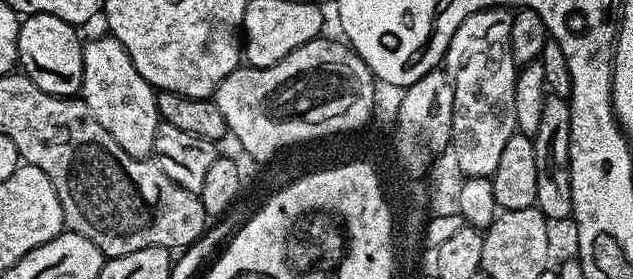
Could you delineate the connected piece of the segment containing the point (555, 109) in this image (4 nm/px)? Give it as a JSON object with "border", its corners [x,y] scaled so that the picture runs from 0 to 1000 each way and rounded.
{"border":[[[863,344],[858,369],[858,416],[853,419],[852,470],[842,487],[845,584],[848,591],[847,738],[869,796],[880,799],[904,781],[902,742],[902,398],[899,366],[889,348]]]}

